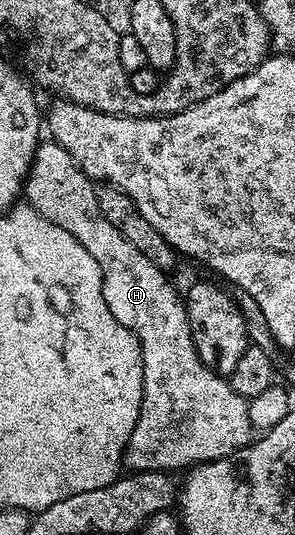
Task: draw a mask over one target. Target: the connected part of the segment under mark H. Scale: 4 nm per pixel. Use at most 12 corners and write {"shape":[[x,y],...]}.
{"shape":[[58,142],[24,201],[101,269],[141,345],[124,465],[184,471],[255,438],[250,403],[199,360],[185,299],[101,214]]}

